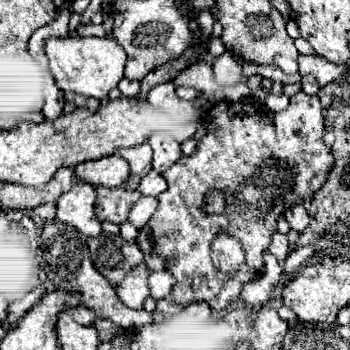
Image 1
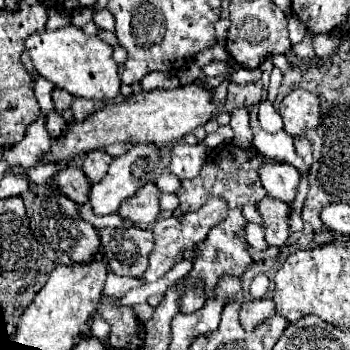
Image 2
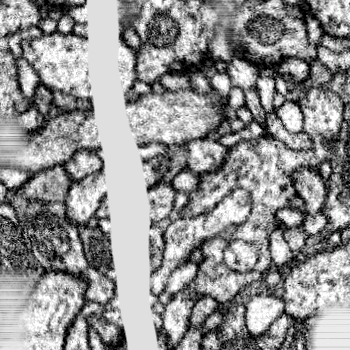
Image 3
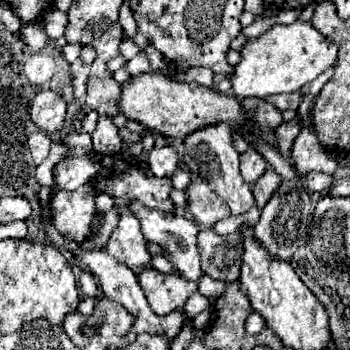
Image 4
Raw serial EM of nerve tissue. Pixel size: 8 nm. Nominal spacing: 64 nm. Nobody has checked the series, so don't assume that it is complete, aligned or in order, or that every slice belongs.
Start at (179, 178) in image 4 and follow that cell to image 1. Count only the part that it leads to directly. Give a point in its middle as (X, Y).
(154, 185)

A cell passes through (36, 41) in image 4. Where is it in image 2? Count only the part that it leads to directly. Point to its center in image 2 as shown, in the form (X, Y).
(305, 52)

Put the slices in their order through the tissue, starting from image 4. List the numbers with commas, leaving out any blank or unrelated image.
4, 2, 3, 1

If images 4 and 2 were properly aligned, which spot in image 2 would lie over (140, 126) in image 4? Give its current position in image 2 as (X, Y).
(210, 126)

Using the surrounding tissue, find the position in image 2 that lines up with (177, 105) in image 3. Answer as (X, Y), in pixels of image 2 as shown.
(156, 107)

